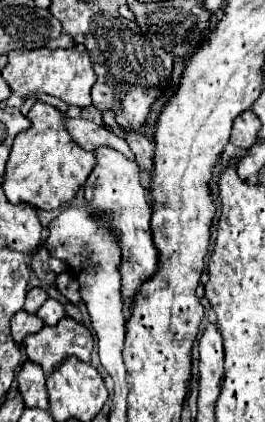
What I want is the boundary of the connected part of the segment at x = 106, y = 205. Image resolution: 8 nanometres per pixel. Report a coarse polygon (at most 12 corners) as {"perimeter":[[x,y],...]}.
{"perimeter":[[95,149],[85,199],[127,255],[123,299],[157,271],[151,207],[135,161]]}

